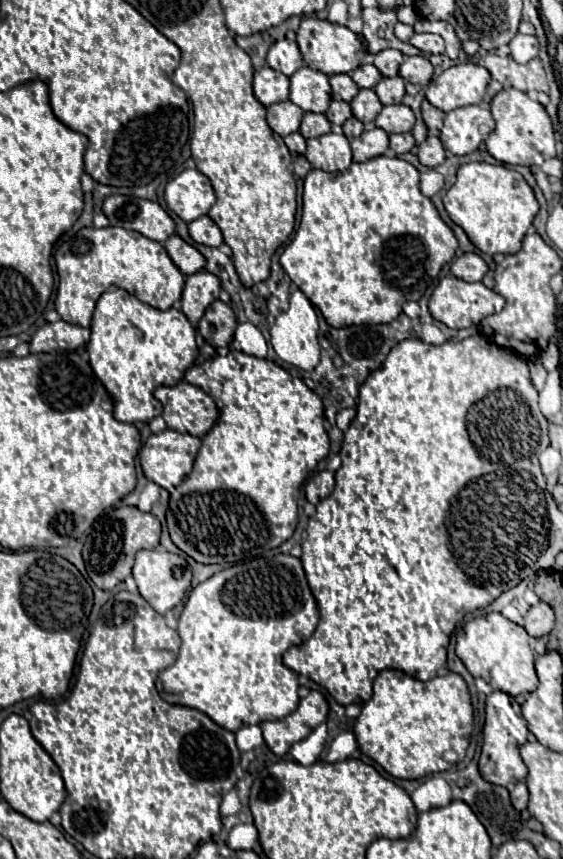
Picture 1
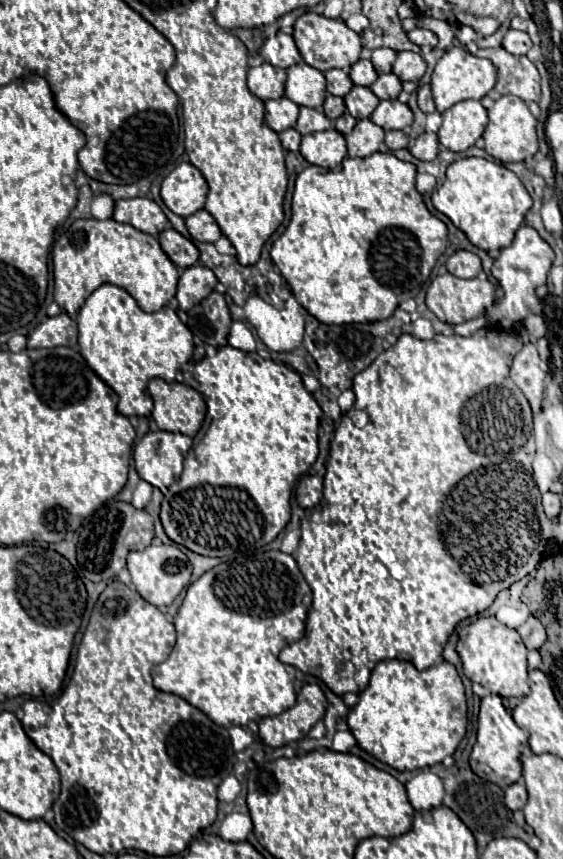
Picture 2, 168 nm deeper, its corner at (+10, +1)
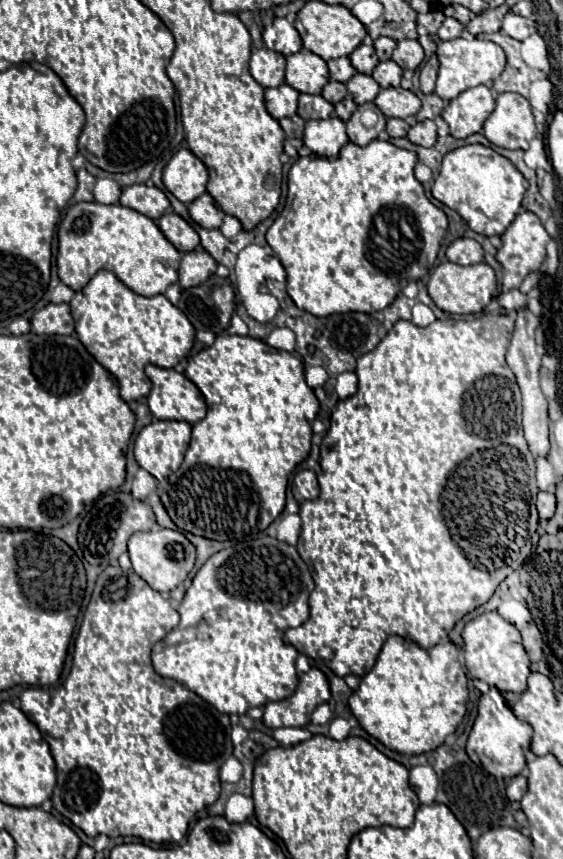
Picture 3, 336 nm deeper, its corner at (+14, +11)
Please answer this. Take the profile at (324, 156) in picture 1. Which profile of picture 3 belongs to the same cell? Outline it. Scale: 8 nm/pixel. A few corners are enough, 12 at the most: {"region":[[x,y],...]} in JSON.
{"region":[[338,116],[308,120],[304,144],[318,156],[338,156],[348,142]]}

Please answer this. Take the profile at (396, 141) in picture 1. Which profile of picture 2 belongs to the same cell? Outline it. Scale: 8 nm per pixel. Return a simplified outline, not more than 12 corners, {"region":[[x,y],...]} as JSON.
{"region":[[402,130],[386,132],[390,150],[406,148],[408,134]]}

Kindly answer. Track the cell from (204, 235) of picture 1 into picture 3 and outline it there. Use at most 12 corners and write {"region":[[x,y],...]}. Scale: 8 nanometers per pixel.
{"region":[[208,192],[190,202],[192,220],[220,228],[226,216]]}

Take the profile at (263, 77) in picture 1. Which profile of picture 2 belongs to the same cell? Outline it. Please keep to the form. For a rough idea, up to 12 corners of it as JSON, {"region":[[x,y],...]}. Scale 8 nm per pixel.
{"region":[[270,64],[248,70],[248,88],[260,100],[284,94],[286,72]]}

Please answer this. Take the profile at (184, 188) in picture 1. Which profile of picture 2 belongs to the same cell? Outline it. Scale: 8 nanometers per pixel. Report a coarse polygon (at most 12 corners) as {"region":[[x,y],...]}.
{"region":[[182,162],[162,182],[160,196],[178,216],[204,208],[208,184]]}

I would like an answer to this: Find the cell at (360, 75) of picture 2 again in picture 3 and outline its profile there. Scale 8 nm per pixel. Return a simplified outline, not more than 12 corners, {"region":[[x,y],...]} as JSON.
{"region":[[358,46],[352,66],[370,74],[380,62],[374,46]]}

